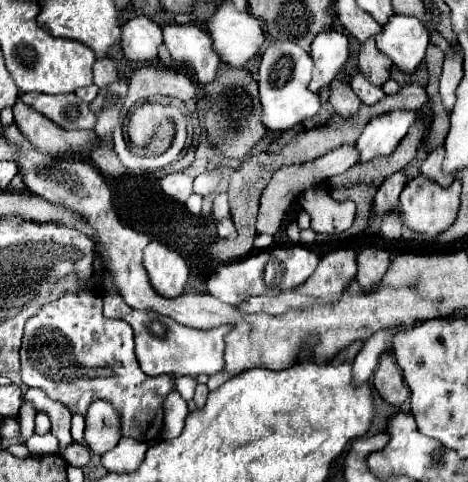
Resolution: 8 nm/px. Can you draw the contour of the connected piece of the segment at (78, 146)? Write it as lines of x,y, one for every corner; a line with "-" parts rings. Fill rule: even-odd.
20,99
14,105
14,121
20,127
20,131
26,135
26,139
48,155
70,155
70,153
84,153
88,151
96,135
84,133
84,131
66,131
30,105
22,103

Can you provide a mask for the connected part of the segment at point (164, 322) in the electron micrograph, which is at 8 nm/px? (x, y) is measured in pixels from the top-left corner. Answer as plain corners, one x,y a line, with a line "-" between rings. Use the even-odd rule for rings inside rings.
94,253
94,279
104,287
104,315
112,319
124,319
132,325
134,335
136,335
136,359
140,363
140,369
146,375
190,375
198,377
202,373
214,375
220,369
224,369
224,335
232,329
230,325
220,325
214,329
192,329
186,325
176,323
170,317
164,317
154,311
144,311
144,309
134,309
124,303
122,295
118,293
116,285
112,283
112,277
104,273
102,259
98,253

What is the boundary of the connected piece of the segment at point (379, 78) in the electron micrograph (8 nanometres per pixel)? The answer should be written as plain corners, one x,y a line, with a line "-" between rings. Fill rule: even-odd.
374,37
362,43
360,47
360,71
370,79
374,85
384,85
390,79
392,61
378,51

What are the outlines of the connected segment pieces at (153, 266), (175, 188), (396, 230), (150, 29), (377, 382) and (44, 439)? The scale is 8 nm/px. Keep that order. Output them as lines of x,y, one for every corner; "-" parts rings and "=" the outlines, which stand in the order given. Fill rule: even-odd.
150,241
144,249
144,269
154,291
162,297
174,299
184,293
190,269
186,261
172,249
158,241
=
174,171
160,179
160,187
166,195
184,203
192,195
192,177
186,175
184,171
=
390,213
382,219
380,233
384,239
400,239
400,229
402,229
402,219
398,213
=
132,17
122,25
122,51
128,61
152,61
158,57
162,29
148,17
=
384,353
380,357
380,365
374,371
374,387
386,403
396,407
400,407
408,397
408,387
404,383
402,369
396,365
390,353
=
34,433
28,439
26,447
30,449
32,455
46,455
46,453
52,453
54,455
54,453
58,453
58,439
52,433
46,433
46,435

